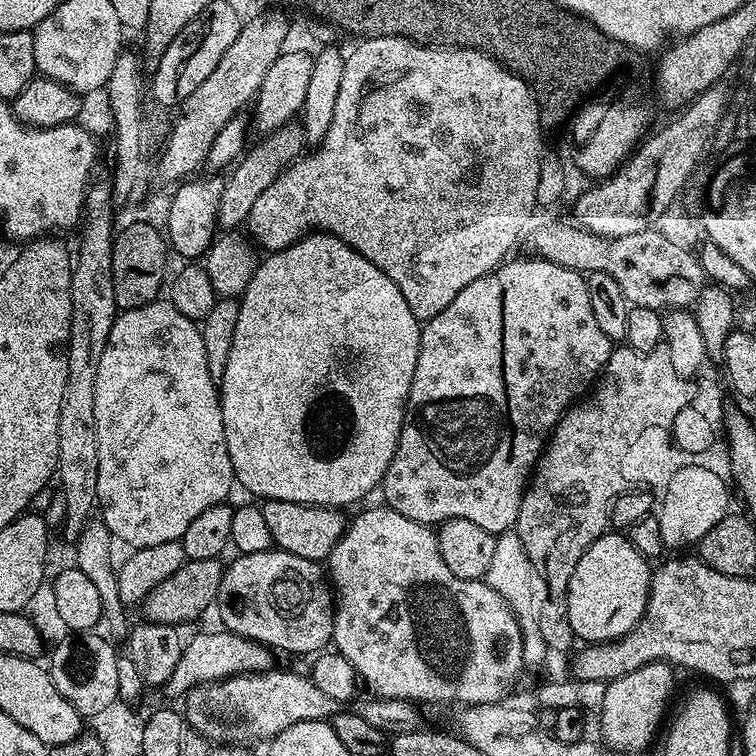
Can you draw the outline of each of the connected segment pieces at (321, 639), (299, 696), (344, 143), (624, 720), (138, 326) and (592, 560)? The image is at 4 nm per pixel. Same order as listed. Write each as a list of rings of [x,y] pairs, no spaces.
[[[279,550],[246,552],[235,558],[237,560],[233,564],[229,563],[225,567],[220,587],[221,625],[227,631],[256,640],[277,653],[312,652],[311,654],[319,654],[332,644],[334,592],[330,587],[329,577],[322,574],[321,565],[317,561],[298,558],[298,554]]]
[[[276,671],[231,676],[191,689],[184,700],[187,725],[213,743],[246,746],[269,741],[298,722],[328,720],[343,711],[344,705],[323,693],[311,677]]]
[[[369,36],[359,43],[352,53],[349,51],[344,57],[342,86],[338,86],[338,102],[334,105],[334,120],[330,122],[330,130],[326,130],[319,144],[311,149],[312,153],[309,151],[293,160],[277,180],[262,190],[261,196],[250,209],[246,232],[265,253],[282,250],[315,231],[329,232],[362,254],[362,258],[374,262],[374,266],[378,266],[378,270],[382,270],[382,274],[386,274],[386,278],[390,278],[398,290],[402,290],[402,298],[406,298],[410,314],[414,314],[418,321],[427,322],[442,314],[442,310],[446,310],[446,306],[450,306],[450,302],[454,302],[454,298],[458,298],[458,294],[462,294],[470,282],[478,282],[478,278],[490,274],[509,259],[511,252],[508,251],[515,246],[524,227],[525,232],[529,227],[528,219],[532,211],[538,208],[538,174],[540,162],[546,155],[544,140],[540,137],[540,106],[536,103],[532,87],[521,76],[513,74],[494,57],[475,52],[473,48],[415,44],[404,36]]]
[[[667,662],[647,664],[617,680],[605,683],[605,698],[598,715],[603,743],[609,749],[640,748],[656,732],[664,707],[672,696],[673,665]]]
[[[157,298],[150,304],[125,308],[117,315],[114,326],[106,338],[106,350],[102,350],[102,362],[98,362],[98,378],[94,378],[94,426],[98,434],[98,512],[113,537],[119,543],[121,540],[122,543],[129,544],[129,549],[155,546],[171,540],[183,541],[190,522],[194,522],[194,518],[198,518],[202,510],[225,503],[232,488],[234,489],[230,450],[226,450],[226,430],[222,426],[220,390],[217,381],[212,379],[210,366],[206,366],[206,346],[202,346],[200,324],[180,314],[171,302]]]
[[[616,530],[605,531],[588,547],[582,558],[578,558],[578,566],[574,566],[574,574],[570,574],[568,587],[568,621],[577,641],[606,644],[610,640],[620,640],[640,621],[648,605],[648,591],[652,585],[653,569],[648,568],[648,564],[649,557],[642,555],[627,535]]]

